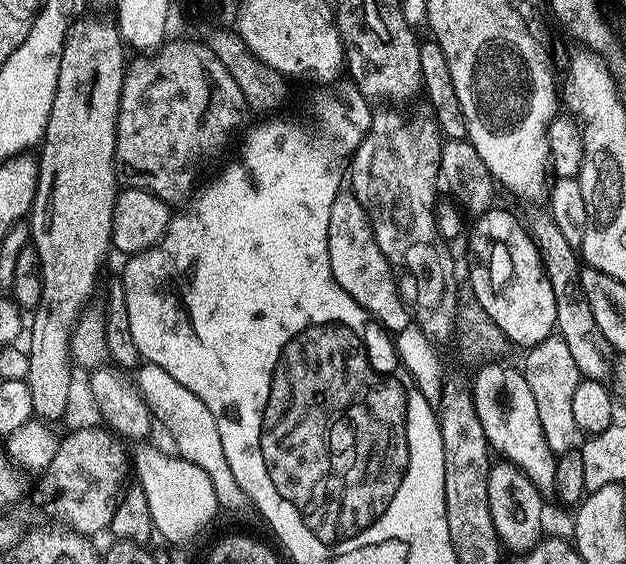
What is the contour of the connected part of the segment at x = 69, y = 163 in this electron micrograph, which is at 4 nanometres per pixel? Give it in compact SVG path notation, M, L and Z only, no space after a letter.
M86 18L73 22L69 32L65 34L58 66L58 86L54 90L54 102L50 106L44 139L38 148L40 173L30 213L30 242L38 250L40 305L37 306L36 313L30 316L32 341L26 345L29 358L27 382L33 413L47 422L62 419L68 408L68 395L72 392L72 368L74 369L70 353L71 333L85 307L84 302L96 286L100 263L103 262L104 255L110 252L112 243L112 215L118 191L116 119L126 67L124 52L126 53L126 45L121 40L120 29L115 23L107 24L104 20Z

